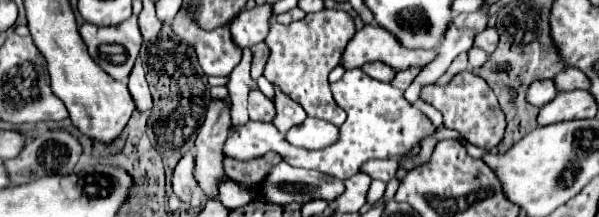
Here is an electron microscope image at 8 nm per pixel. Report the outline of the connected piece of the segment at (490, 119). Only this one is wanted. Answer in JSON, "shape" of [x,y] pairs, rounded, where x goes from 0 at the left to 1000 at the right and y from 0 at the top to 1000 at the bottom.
{"shape":[[[781,323],[768,332],[748,396],[728,396],[728,387],[708,396],[705,452],[741,525],[745,590],[765,599],[785,664],[795,664],[805,682],[825,682],[838,645],[845,553],[841,553],[841,516],[831,488],[828,433],[808,369],[785,341]]]}

